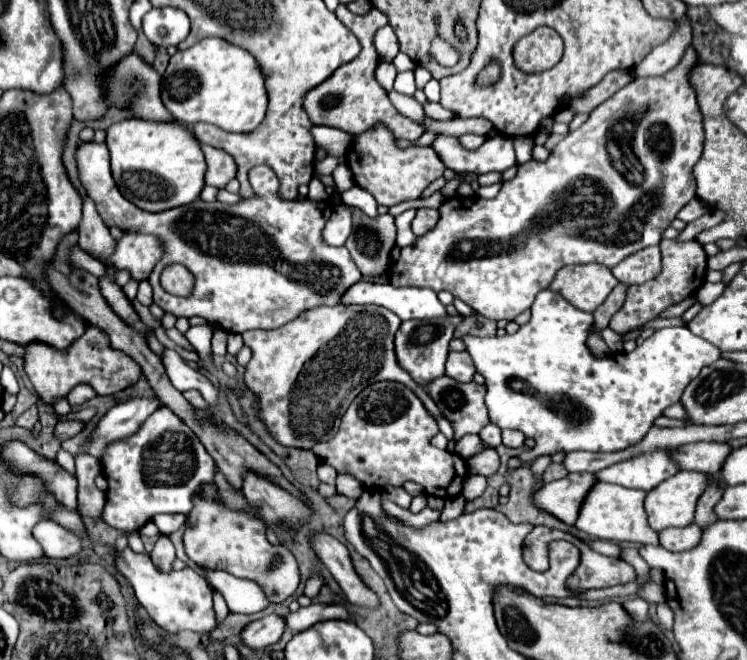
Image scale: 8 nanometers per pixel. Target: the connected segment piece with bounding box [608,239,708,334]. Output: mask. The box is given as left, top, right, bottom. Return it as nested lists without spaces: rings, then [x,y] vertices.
[[[662,239],[660,242],[660,250],[662,256],[662,270],[654,280],[648,280],[640,286],[630,286],[627,290],[626,302],[622,306],[622,310],[614,314],[608,327],[618,332],[618,334],[626,334],[632,328],[638,328],[650,320],[654,320],[662,310],[666,310],[672,304],[682,302],[684,298],[688,298],[690,294],[694,294],[704,278],[706,278],[706,252],[702,248],[702,244],[698,244],[696,240],[690,242],[670,242],[670,240]]]

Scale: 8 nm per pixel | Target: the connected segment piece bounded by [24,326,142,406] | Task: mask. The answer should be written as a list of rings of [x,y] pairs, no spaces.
[[[88,326],[86,334],[64,352],[56,352],[56,348],[48,348],[46,344],[30,344],[26,348],[24,370],[40,400],[50,406],[56,400],[66,398],[68,392],[78,384],[90,384],[96,390],[96,394],[108,396],[132,386],[142,374],[140,366],[124,352],[114,350],[110,346],[108,334],[96,326]]]

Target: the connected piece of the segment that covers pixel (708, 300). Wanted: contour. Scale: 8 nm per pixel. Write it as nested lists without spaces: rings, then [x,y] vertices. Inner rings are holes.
[[[704,282],[704,286],[696,292],[696,302],[702,304],[702,306],[708,306],[708,304],[712,304],[722,294],[724,288],[726,288],[724,282],[716,282],[716,284]]]

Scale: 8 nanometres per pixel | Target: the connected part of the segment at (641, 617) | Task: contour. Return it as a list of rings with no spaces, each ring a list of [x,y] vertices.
[[[630,598],[626,602],[622,602],[624,610],[636,620],[636,622],[644,622],[650,620],[650,612],[648,612],[648,602],[642,598]]]

